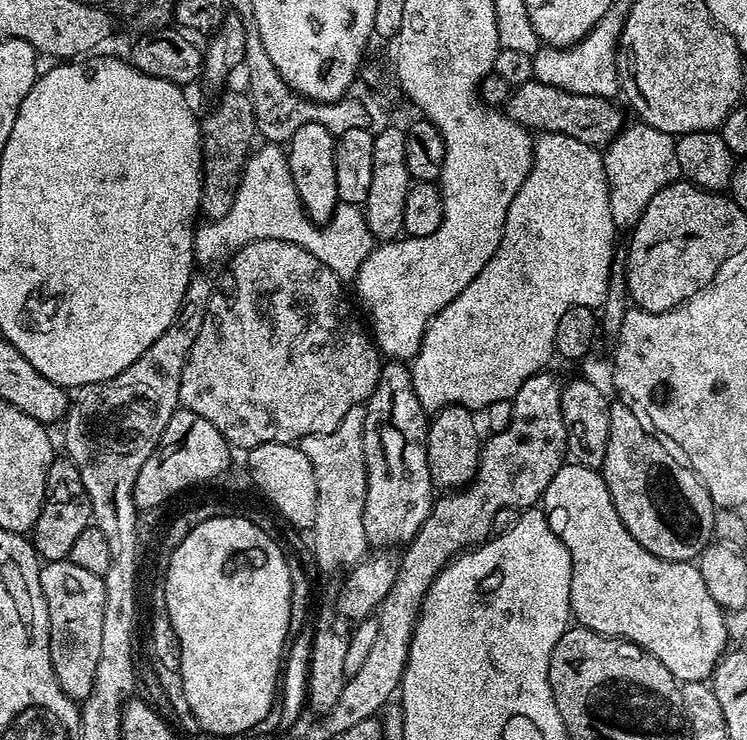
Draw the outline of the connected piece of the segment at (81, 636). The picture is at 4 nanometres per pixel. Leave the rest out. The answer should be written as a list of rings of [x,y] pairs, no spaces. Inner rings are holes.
[[[49,560],[40,569],[42,594],[48,607],[50,658],[60,688],[70,699],[83,702],[92,692],[102,641],[106,590],[101,577],[74,566],[72,560]]]

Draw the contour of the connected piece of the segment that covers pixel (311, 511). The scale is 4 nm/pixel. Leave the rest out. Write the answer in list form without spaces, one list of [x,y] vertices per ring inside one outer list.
[[[263,444],[251,449],[247,456],[246,467],[253,476],[255,491],[260,491],[276,507],[277,514],[286,523],[304,530],[311,529],[318,510],[318,482],[314,478],[314,466],[310,466],[310,458],[306,458],[306,454],[302,454],[302,450],[296,444]]]

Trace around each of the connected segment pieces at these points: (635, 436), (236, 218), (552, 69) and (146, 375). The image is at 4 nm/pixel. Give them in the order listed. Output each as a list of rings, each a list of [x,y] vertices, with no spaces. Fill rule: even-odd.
[[[616,403],[609,407],[608,413],[610,438],[606,442],[602,475],[618,510],[618,518],[622,518],[626,530],[641,546],[650,550],[650,554],[663,560],[695,561],[704,549],[713,543],[716,535],[714,518],[717,507],[713,504],[706,486],[700,481],[700,475],[684,459],[681,448],[669,436],[662,436],[649,427],[642,416],[640,421],[638,413],[631,412],[624,404]]]
[[[264,142],[260,146],[243,165],[240,186],[226,218],[201,223],[194,232],[195,247],[217,248],[220,252],[231,253],[251,240],[286,240],[314,254],[314,258],[321,260],[340,281],[351,281],[374,247],[374,237],[363,207],[339,203],[332,219],[321,226],[300,204],[298,190],[294,190],[294,182],[290,178],[285,149],[279,143]]]
[[[604,27],[592,28],[577,44],[571,44],[569,48],[540,46],[537,52],[531,53],[533,77],[544,84],[558,86],[574,94],[615,97],[615,92],[619,93],[622,88],[622,69],[618,63],[618,53],[621,51],[620,28]]]
[[[200,274],[193,275],[192,281],[186,286],[184,301],[170,326],[140,355],[133,364],[122,374],[112,380],[89,390],[87,387],[75,389],[71,397],[63,421],[64,448],[67,459],[74,462],[74,466],[82,474],[82,486],[86,486],[86,494],[92,503],[93,513],[100,512],[125,512],[126,515],[135,517],[138,509],[134,502],[134,482],[138,482],[138,470],[146,466],[146,458],[154,454],[162,434],[166,430],[166,422],[181,407],[180,379],[182,370],[188,361],[190,350],[202,330],[202,322],[208,313],[208,303],[214,295],[212,284]]]

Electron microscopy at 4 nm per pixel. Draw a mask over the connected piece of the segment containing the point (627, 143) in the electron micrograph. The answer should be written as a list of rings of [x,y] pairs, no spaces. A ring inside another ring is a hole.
[[[635,123],[622,128],[602,154],[610,194],[611,217],[620,230],[634,228],[650,199],[681,175],[675,137],[649,124]]]

